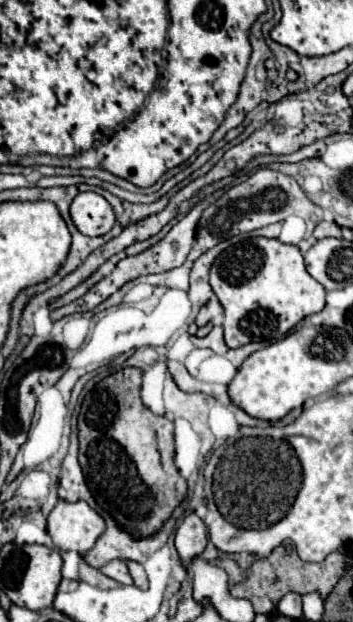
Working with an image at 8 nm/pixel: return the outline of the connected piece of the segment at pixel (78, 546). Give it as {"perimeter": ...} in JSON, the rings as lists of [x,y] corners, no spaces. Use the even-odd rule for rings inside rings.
{"perimeter":[[[60,500],[48,516],[48,534],[58,550],[86,554],[106,530],[104,518],[84,500]]]}

